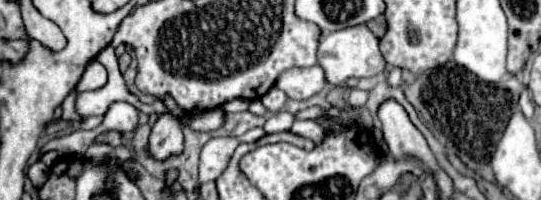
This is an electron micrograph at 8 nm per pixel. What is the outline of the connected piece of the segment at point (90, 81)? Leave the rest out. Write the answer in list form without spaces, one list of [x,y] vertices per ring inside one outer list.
[[[92,60],[92,62],[86,66],[86,70],[84,70],[84,74],[82,74],[76,90],[78,90],[78,92],[82,92],[82,90],[100,90],[106,82],[108,82],[108,72],[106,72],[106,68],[104,68],[98,60]]]

